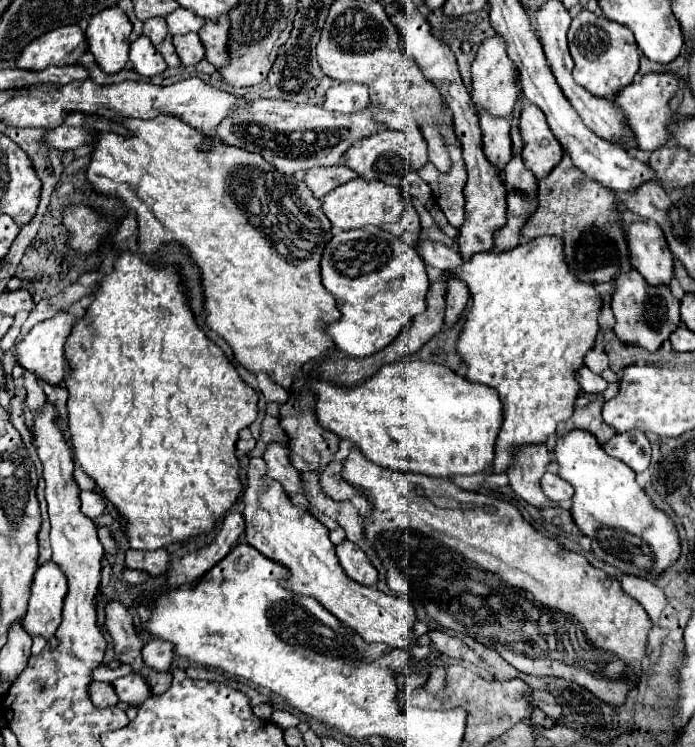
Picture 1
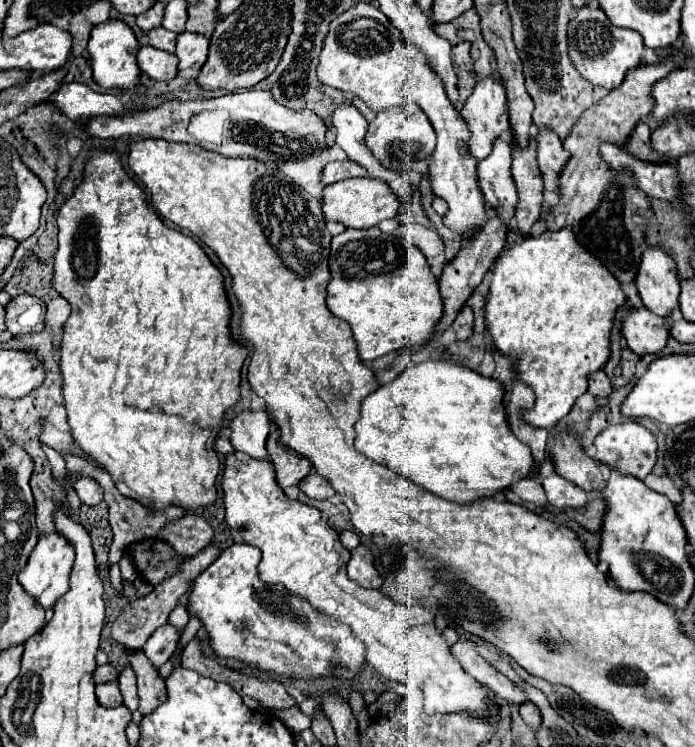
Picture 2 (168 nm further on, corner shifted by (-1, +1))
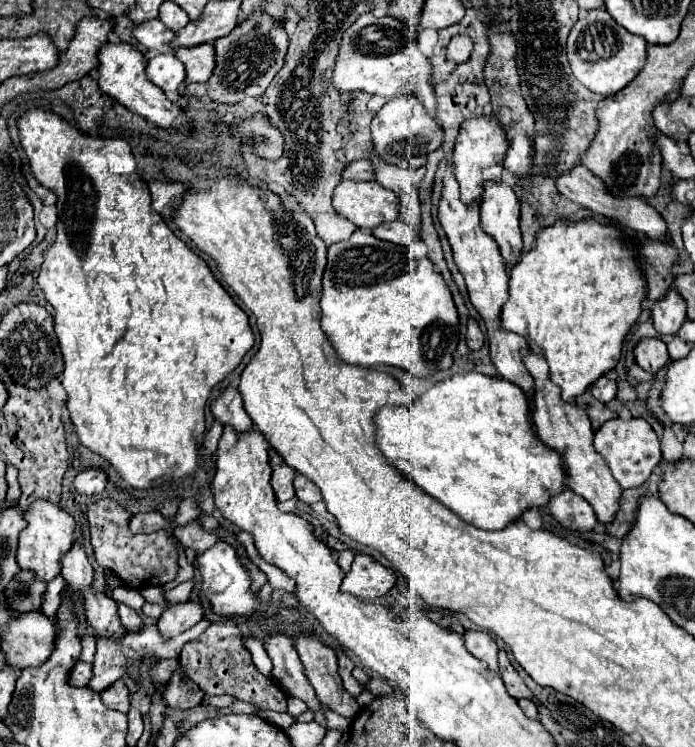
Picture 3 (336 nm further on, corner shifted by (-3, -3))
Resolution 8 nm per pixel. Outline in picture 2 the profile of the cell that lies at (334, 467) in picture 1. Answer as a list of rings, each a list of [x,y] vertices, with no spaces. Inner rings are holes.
[[[310,472],[306,478],[302,478],[302,484],[298,484],[298,488],[314,500],[328,500],[334,498],[336,492],[330,488],[330,484],[316,472]]]

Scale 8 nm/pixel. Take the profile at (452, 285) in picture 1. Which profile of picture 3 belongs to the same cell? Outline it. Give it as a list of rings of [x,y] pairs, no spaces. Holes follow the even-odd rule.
[[[470,318],[466,324],[466,344],[470,350],[480,350],[484,344],[484,334],[474,318]]]

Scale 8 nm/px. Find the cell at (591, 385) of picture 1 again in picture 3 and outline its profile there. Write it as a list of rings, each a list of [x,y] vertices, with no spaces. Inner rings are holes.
[[[602,376],[602,378],[598,378],[590,386],[590,390],[592,390],[592,394],[594,394],[596,400],[600,400],[600,402],[606,404],[606,402],[610,402],[616,396],[616,382],[610,380],[610,378],[606,378],[606,376]]]

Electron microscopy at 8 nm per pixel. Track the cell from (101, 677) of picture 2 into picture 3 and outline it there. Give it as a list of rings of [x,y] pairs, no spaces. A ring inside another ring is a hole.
[[[78,662],[72,670],[72,684],[74,686],[88,686],[90,678],[92,678],[92,664]]]

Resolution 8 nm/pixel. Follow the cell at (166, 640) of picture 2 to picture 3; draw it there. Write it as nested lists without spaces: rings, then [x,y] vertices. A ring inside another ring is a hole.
[[[188,600],[182,604],[174,604],[168,610],[164,610],[164,614],[158,620],[158,630],[164,636],[164,640],[174,638],[178,634],[182,634],[184,630],[192,628],[194,624],[198,624],[204,616],[204,610],[198,602]]]

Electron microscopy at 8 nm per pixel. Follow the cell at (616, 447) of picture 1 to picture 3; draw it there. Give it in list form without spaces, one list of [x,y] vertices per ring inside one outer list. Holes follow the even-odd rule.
[[[620,418],[608,420],[594,434],[594,448],[606,460],[612,476],[616,478],[616,482],[622,488],[642,486],[650,478],[654,466],[658,466],[658,462],[662,460],[662,450],[660,450],[660,442],[656,438],[656,432],[652,430],[652,426],[644,418],[632,418],[628,422],[620,420]]]

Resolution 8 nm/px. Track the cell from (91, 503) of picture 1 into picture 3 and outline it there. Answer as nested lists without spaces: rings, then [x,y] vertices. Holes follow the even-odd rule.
[[[92,468],[84,470],[74,478],[74,486],[82,496],[102,494],[106,488],[106,474],[102,470],[92,470]]]

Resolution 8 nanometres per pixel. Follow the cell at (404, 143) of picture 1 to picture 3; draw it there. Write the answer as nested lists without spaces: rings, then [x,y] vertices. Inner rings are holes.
[[[394,98],[384,104],[384,108],[372,120],[372,142],[374,150],[388,164],[400,164],[412,156],[426,156],[440,148],[442,144],[442,128],[440,124],[426,114],[424,106],[420,106],[418,98]]]

